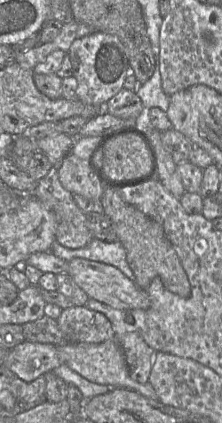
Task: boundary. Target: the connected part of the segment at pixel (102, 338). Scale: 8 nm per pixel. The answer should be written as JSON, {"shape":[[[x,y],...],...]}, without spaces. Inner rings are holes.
{"shape":[[[72,306],[56,319],[64,341],[98,344],[115,338],[110,320],[87,306]]]}

